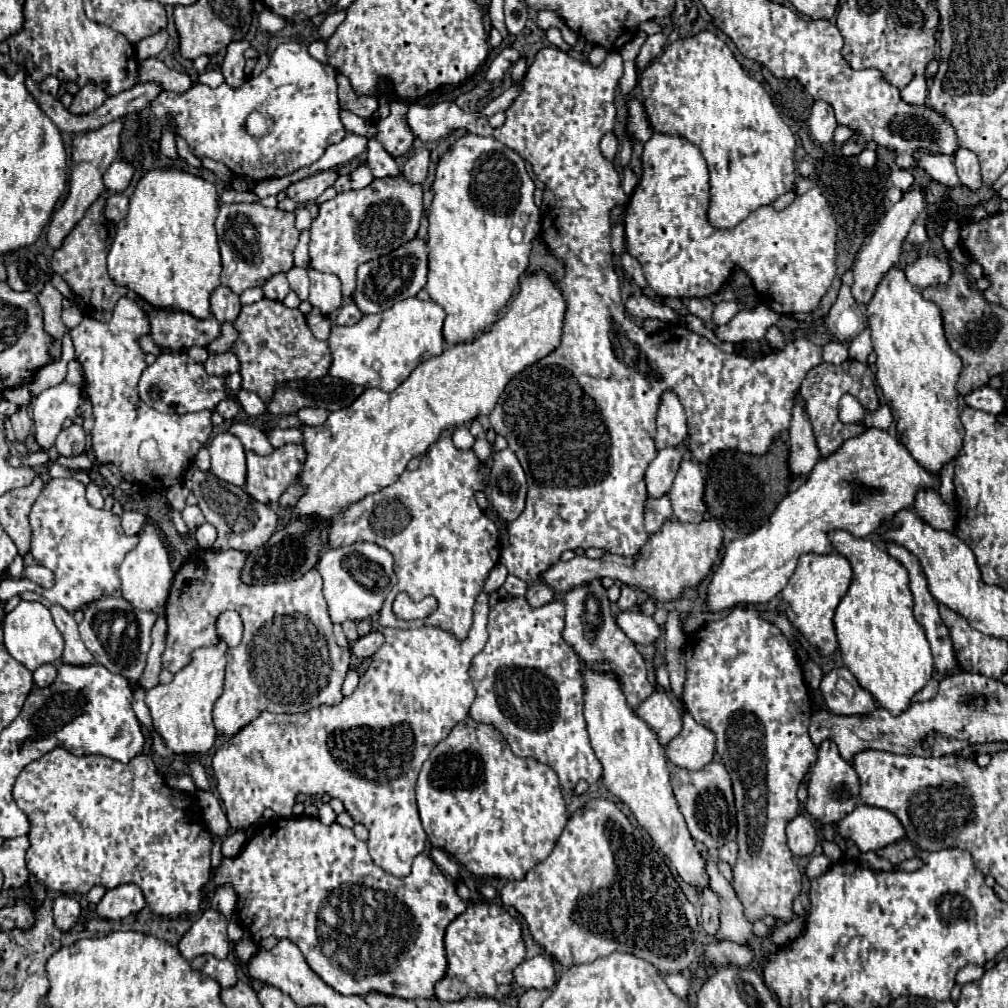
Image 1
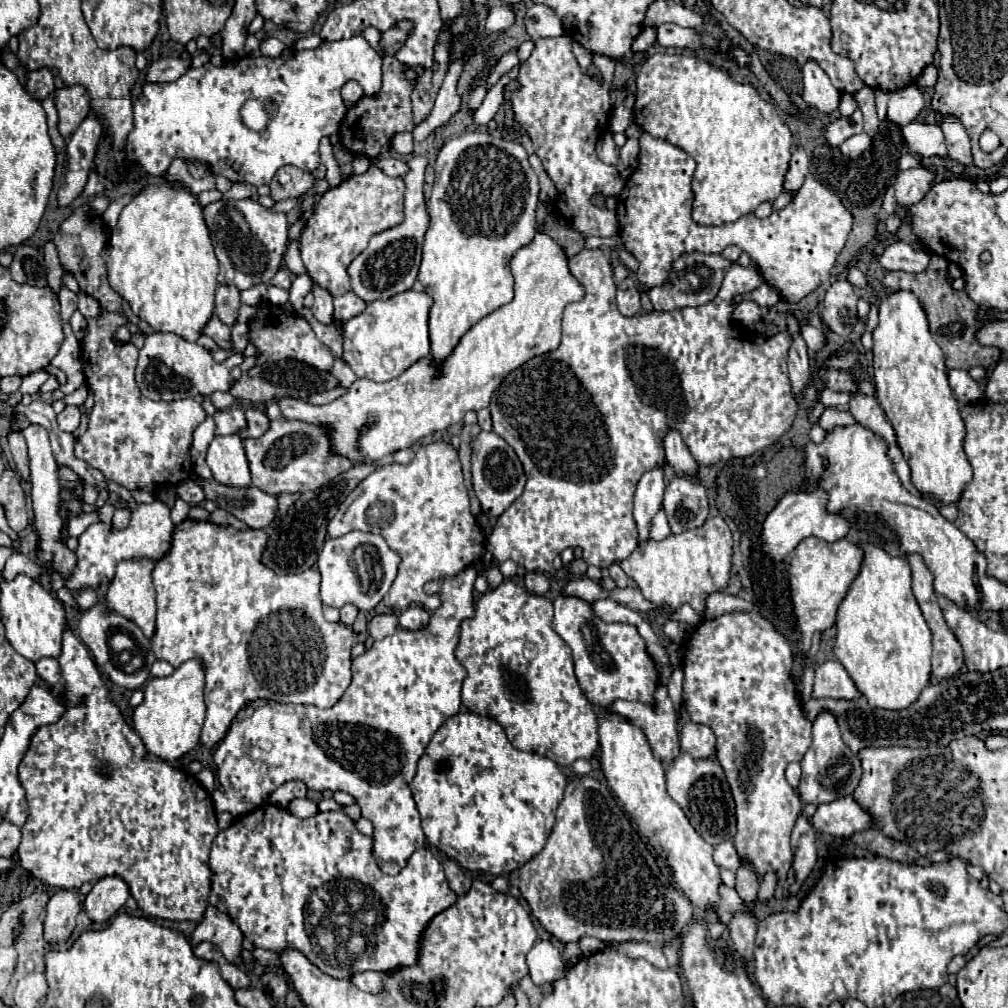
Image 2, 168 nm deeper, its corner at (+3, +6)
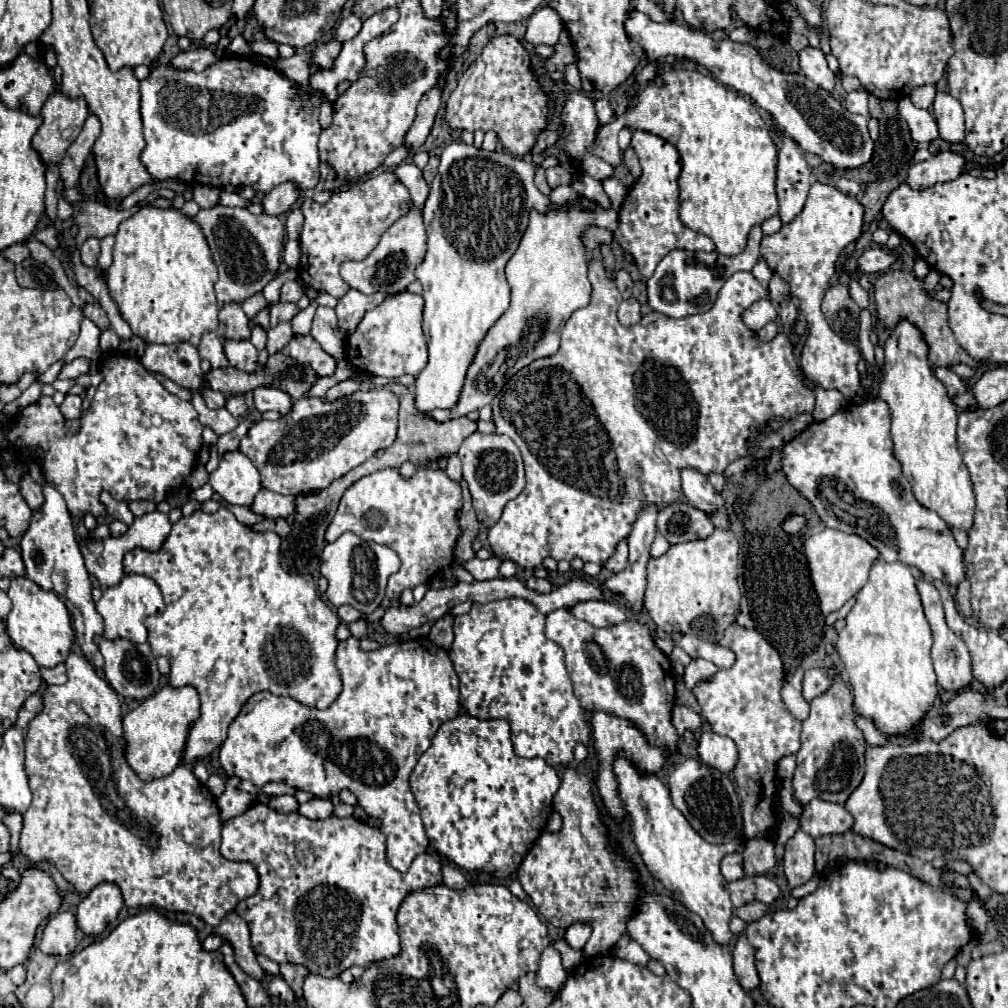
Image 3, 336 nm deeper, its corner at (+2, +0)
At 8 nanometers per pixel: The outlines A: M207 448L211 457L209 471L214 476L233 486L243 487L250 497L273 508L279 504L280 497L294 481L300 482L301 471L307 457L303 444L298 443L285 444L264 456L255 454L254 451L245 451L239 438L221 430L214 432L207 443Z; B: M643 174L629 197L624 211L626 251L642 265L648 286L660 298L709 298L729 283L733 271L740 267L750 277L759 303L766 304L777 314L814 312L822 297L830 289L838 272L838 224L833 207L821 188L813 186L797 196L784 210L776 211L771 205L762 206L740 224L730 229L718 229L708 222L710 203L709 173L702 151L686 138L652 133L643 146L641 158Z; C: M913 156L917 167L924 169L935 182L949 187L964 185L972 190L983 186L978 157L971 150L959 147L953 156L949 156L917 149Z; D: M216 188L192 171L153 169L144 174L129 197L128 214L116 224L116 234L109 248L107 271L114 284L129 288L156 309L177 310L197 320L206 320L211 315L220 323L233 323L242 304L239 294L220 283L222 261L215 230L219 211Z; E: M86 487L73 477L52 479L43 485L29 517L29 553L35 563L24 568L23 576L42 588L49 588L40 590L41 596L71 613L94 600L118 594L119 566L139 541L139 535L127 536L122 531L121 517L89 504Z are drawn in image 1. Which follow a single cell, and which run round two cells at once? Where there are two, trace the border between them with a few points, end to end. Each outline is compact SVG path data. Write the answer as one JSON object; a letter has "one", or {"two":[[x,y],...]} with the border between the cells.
{"A":{"two":[[245,451],[246,476],[244,486]]},"B":"one","C":{"two":[[953,156],[954,168],[961,184]]},"D":{"two":[[220,285],[209,296],[211,314]]},"E":{"two":[[35,563],[39,562],[51,571],[54,578],[50,588]]}}

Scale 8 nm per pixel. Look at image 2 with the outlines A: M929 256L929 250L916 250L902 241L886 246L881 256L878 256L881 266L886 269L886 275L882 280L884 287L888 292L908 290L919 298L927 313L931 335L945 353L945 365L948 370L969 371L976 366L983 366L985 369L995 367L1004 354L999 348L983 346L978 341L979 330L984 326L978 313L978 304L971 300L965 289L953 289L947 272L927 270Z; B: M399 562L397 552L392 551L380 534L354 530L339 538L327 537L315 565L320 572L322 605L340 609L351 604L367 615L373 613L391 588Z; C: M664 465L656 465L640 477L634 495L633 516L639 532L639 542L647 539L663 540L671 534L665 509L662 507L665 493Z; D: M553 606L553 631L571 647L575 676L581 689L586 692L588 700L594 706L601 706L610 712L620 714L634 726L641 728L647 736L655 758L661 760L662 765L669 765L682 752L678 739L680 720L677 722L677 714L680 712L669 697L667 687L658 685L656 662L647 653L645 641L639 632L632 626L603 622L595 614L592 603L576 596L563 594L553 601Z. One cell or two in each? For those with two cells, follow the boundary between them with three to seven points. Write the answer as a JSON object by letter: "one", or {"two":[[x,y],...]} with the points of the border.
{"A":{"two":[[926,270],[918,273],[902,270],[886,271]]},"B":"one","C":{"two":[[662,507],[651,517],[648,530],[649,538]]},"D":{"two":[[658,685],[652,694],[650,702],[619,698],[608,708]]}}

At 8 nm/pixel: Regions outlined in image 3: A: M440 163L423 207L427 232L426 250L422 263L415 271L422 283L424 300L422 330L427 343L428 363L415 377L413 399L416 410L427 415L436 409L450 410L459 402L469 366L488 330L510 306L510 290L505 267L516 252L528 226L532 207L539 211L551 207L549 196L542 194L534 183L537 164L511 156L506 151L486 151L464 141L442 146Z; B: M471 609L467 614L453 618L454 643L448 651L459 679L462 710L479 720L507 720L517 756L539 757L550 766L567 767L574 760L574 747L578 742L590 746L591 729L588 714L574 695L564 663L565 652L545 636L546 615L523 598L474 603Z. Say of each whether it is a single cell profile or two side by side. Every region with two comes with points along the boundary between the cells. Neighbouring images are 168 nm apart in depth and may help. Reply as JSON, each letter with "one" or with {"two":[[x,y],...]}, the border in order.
{"A":"one","B":"one"}

